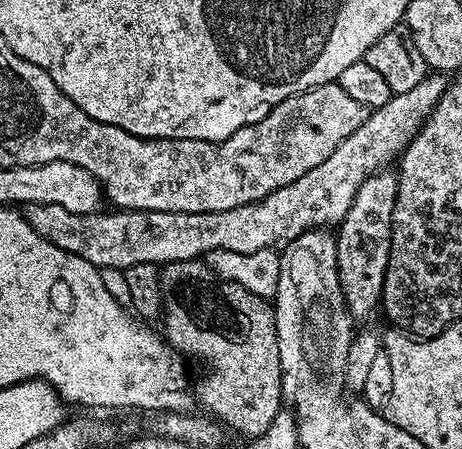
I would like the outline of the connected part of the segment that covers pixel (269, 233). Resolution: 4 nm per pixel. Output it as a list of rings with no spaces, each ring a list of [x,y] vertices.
[[[429,75],[418,87],[395,94],[382,107],[371,110],[367,119],[338,147],[330,159],[310,167],[302,179],[294,179],[286,187],[278,187],[266,199],[242,207],[230,207],[230,211],[209,213],[183,213],[182,211],[97,211],[79,213],[66,211],[54,203],[25,205],[22,212],[30,227],[42,235],[54,247],[62,247],[70,255],[86,259],[97,269],[129,269],[138,263],[150,263],[157,267],[171,261],[195,261],[210,251],[242,251],[253,253],[263,249],[279,250],[289,245],[308,229],[339,226],[340,220],[350,211],[358,187],[367,177],[383,170],[388,160],[397,158],[412,138],[420,132],[428,114],[438,103],[446,81],[443,76]]]

